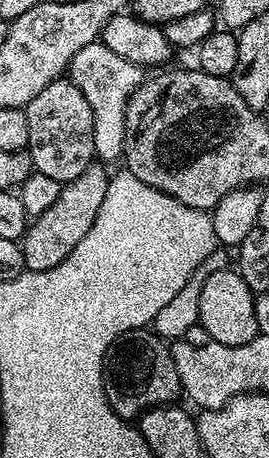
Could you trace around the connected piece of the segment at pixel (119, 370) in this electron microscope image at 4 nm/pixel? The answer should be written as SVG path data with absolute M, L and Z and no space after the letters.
M137 328L118 336L103 357L103 389L109 406L128 422L151 408L174 405L178 401L175 399L180 399L183 387L181 378L177 378L177 366L168 341L147 328Z

